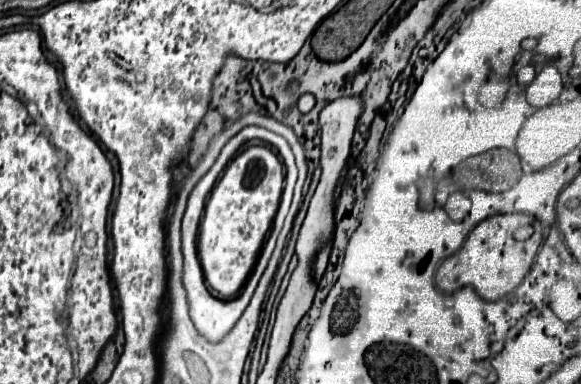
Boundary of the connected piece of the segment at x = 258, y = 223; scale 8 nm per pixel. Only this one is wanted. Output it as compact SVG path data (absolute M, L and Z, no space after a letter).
M249 146L231 160L231 164L223 172L223 178L213 188L205 206L203 222L199 226L197 246L199 246L199 262L201 262L203 276L207 284L219 294L219 298L233 298L241 290L241 286L247 282L257 262L257 254L261 252L265 234L269 232L275 212L279 208L279 198L283 192L283 178L285 178L283 164L273 150L269 150L267 146Z

